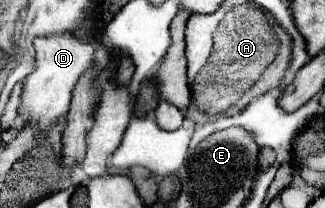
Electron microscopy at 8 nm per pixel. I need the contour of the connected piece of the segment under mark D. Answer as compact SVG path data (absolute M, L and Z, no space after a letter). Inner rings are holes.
M53 33L35 37L35 51L37 51L37 67L35 71L23 81L23 97L21 97L21 113L19 117L23 123L35 123L39 129L47 129L49 125L61 123L69 111L71 93L77 85L79 77L95 65L97 47L77 39L73 33Z

